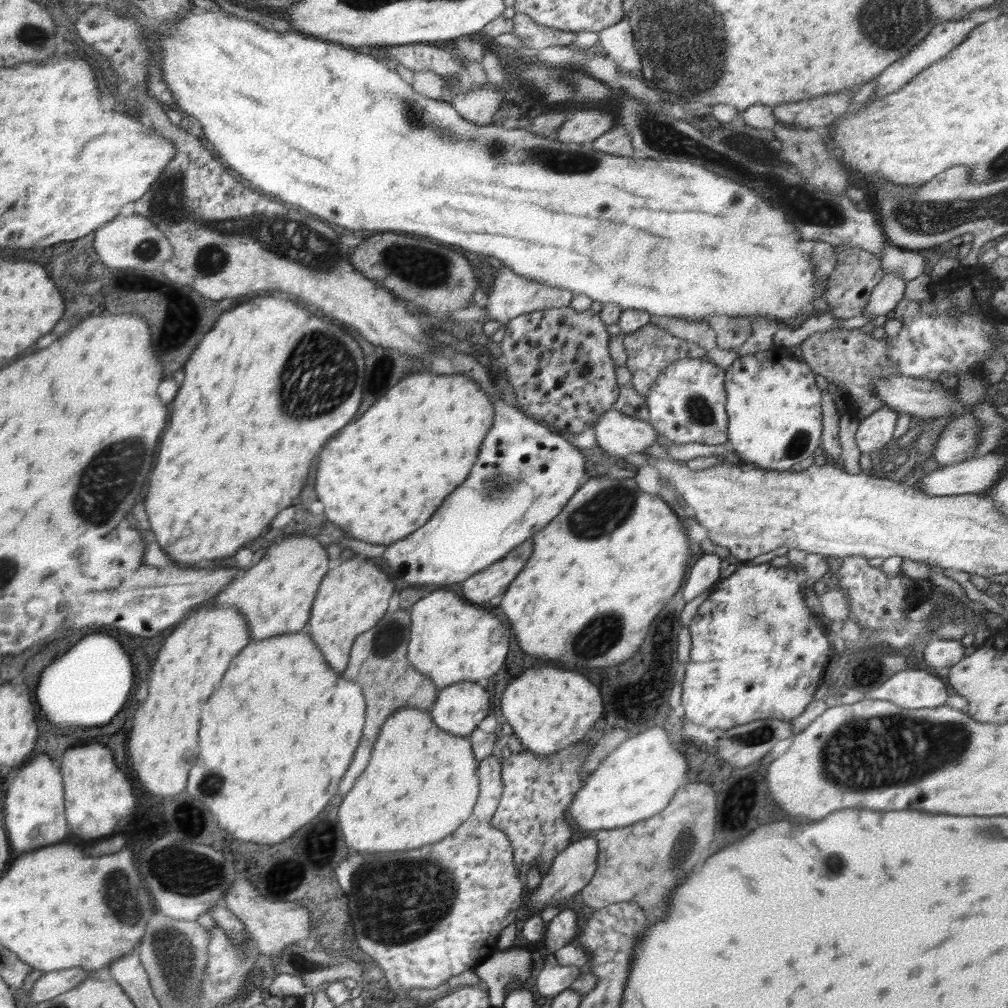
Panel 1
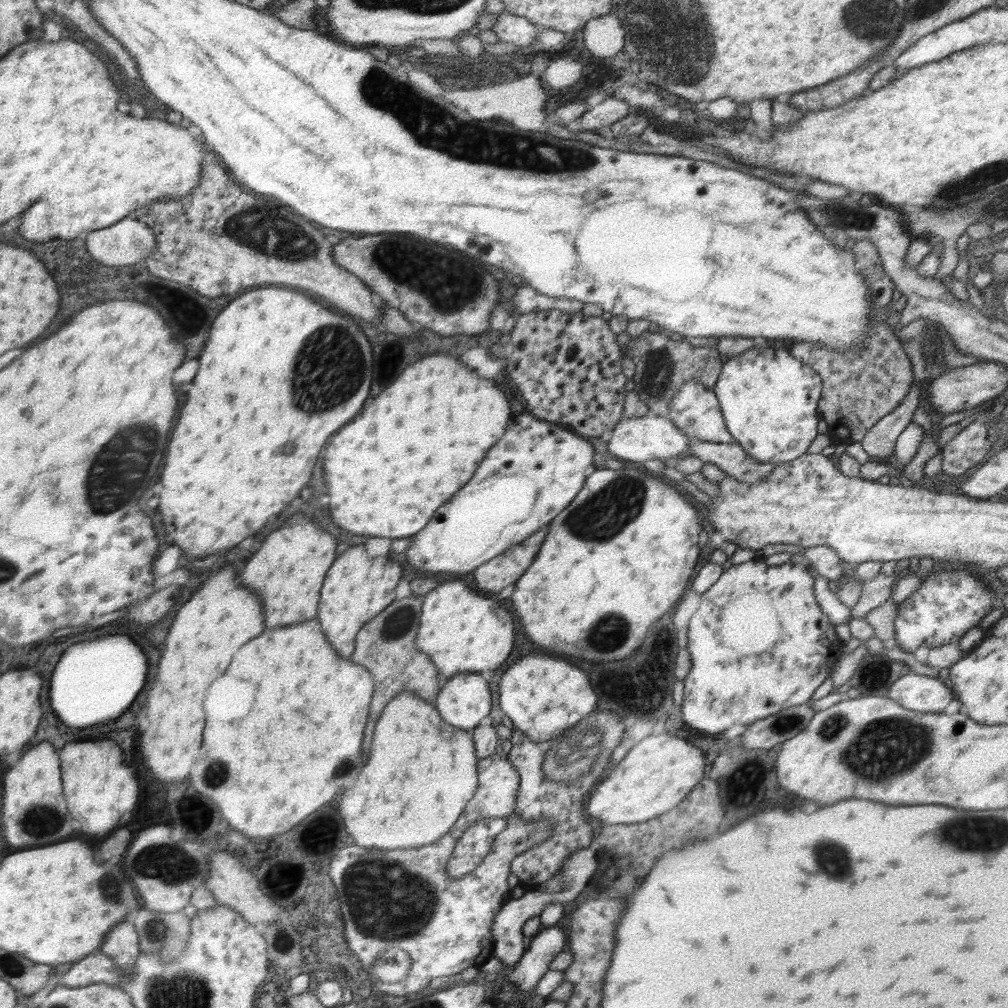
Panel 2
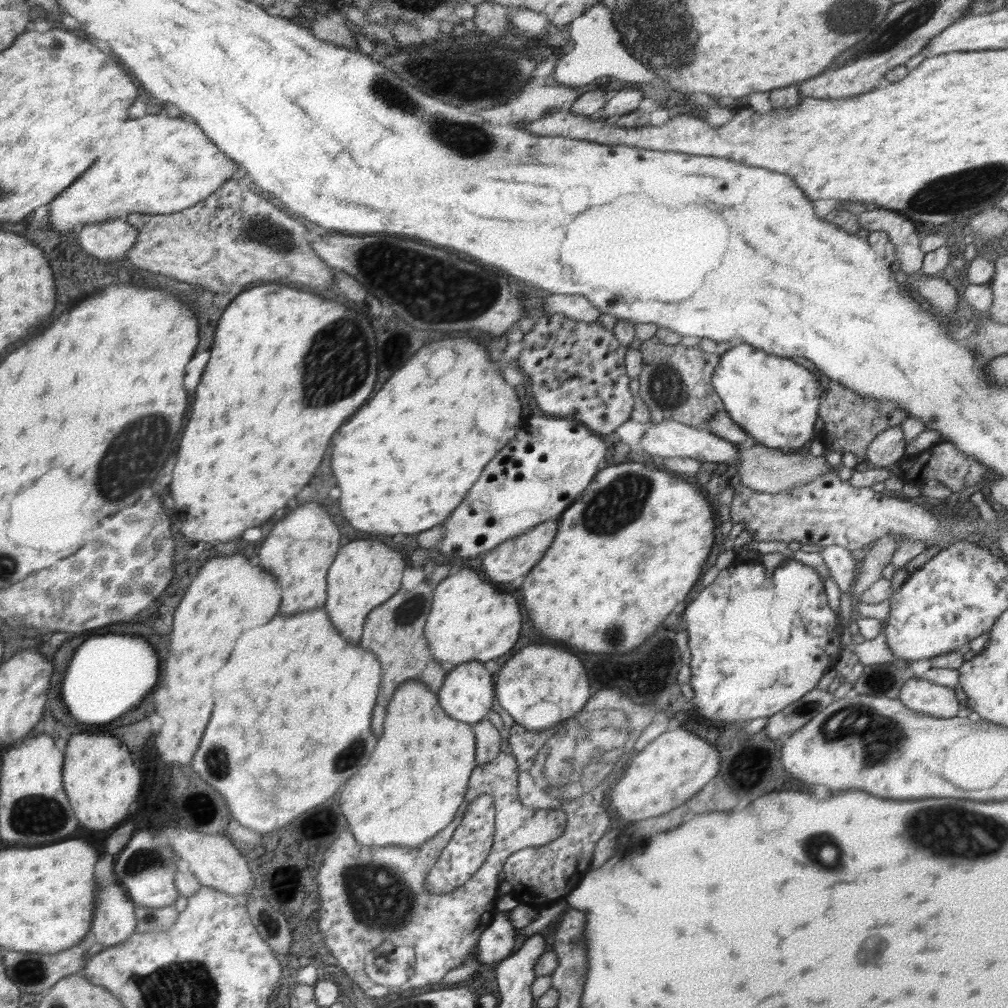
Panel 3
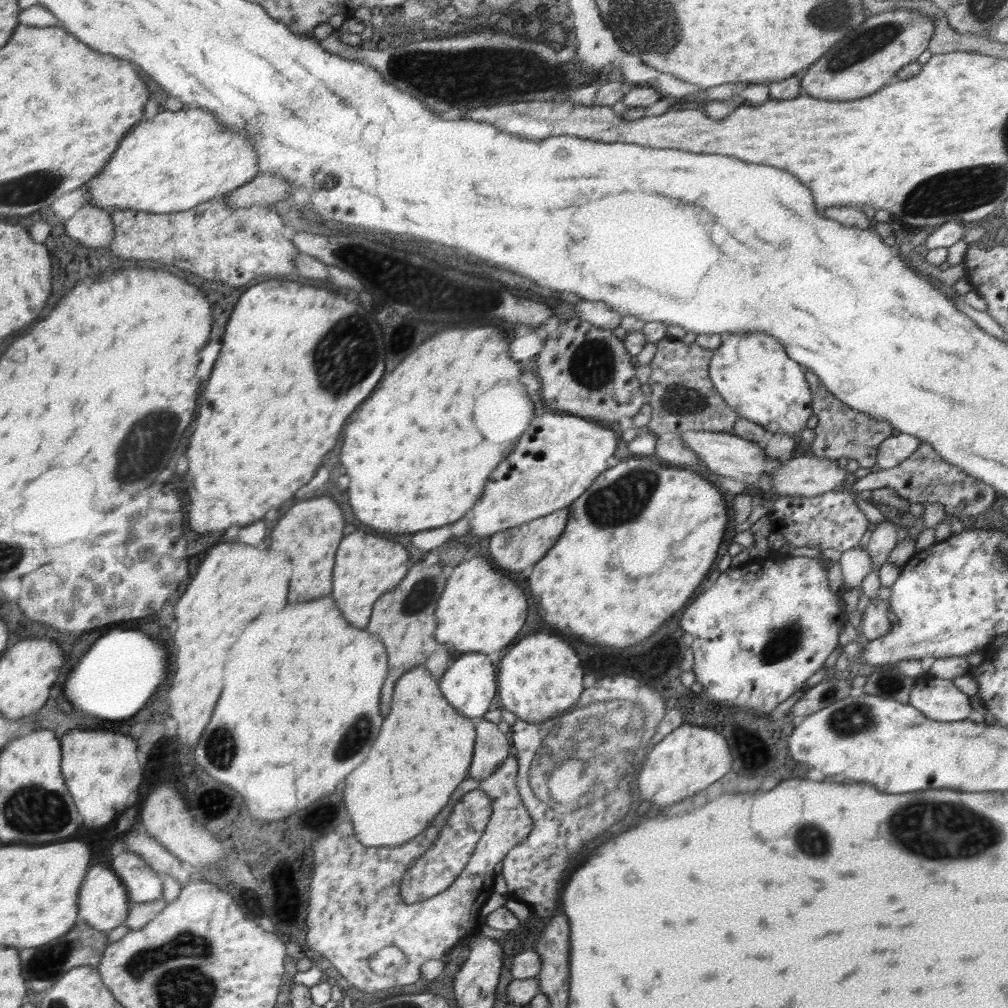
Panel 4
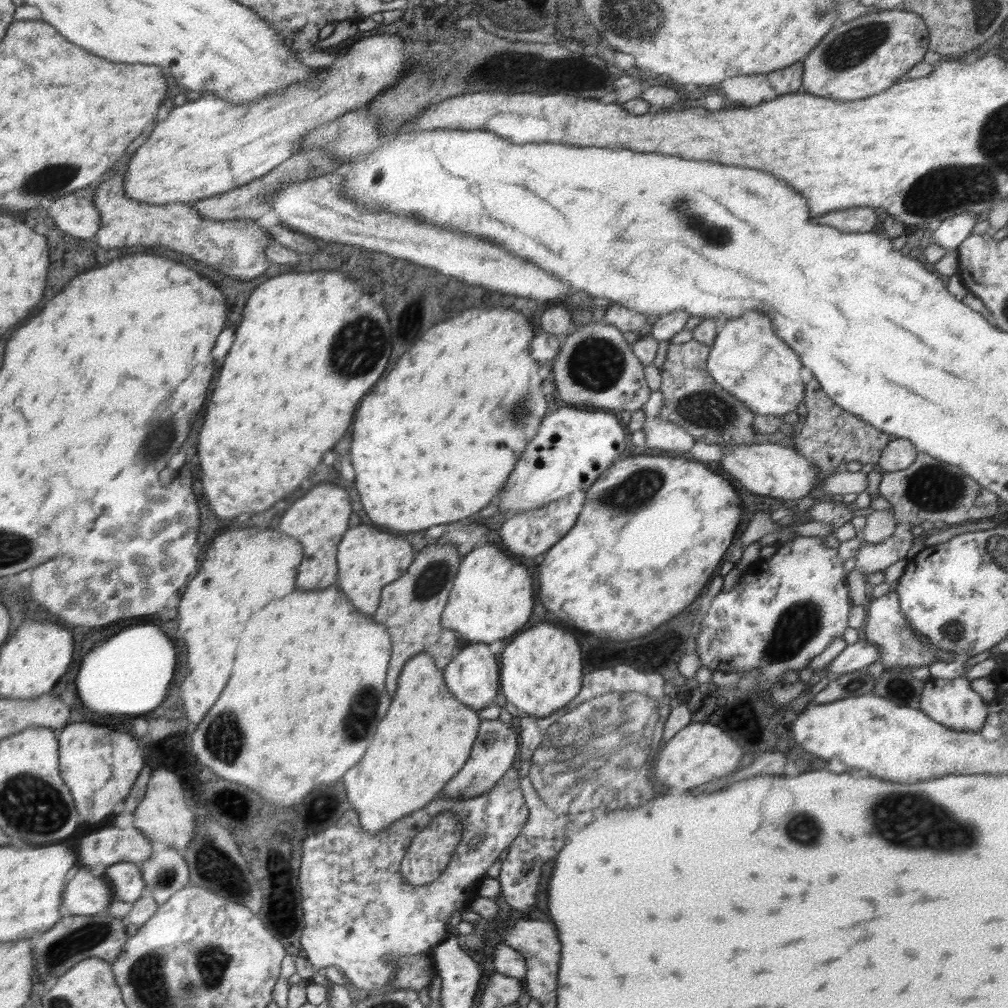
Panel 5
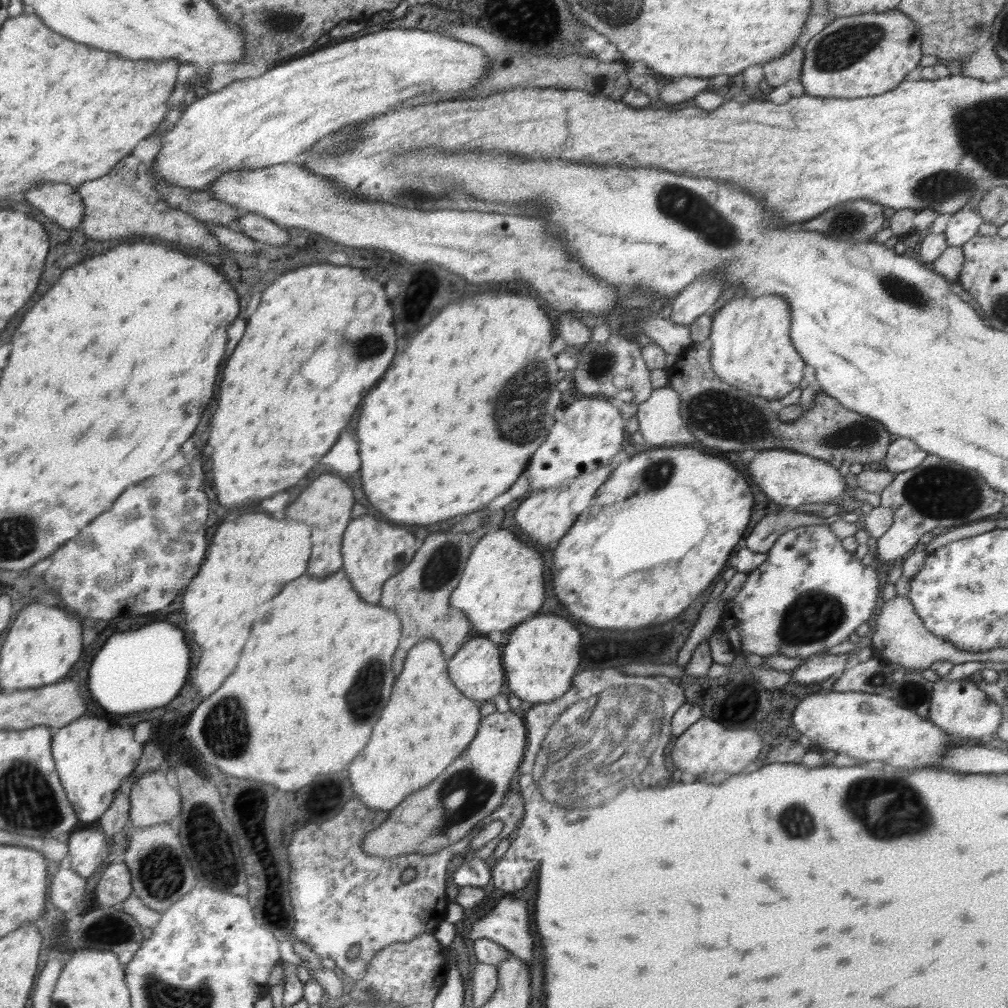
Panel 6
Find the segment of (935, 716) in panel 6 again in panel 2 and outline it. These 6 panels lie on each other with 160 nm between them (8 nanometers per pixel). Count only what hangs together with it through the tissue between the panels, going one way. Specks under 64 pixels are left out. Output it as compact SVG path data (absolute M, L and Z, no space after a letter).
M914 670L897 678L883 693L900 706L916 712L943 712L955 699L949 684L935 674L920 675Z

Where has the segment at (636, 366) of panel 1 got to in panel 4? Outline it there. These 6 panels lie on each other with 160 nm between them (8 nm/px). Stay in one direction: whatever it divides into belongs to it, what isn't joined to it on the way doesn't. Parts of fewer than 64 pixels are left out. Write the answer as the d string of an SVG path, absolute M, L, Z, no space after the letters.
M668 336L656 342L656 346L656 354L648 365L651 369L648 383L652 389L648 429L661 437L686 431L730 433L739 416L726 404L709 377L714 350L702 348L695 342L685 344Z

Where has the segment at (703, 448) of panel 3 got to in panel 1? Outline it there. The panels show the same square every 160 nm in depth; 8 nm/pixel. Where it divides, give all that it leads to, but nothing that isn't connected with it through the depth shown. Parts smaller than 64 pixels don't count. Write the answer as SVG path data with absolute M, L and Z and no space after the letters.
M614 408L600 414L593 429L604 452L623 459L629 454L648 452L648 446L656 444L659 436L648 421L632 418Z

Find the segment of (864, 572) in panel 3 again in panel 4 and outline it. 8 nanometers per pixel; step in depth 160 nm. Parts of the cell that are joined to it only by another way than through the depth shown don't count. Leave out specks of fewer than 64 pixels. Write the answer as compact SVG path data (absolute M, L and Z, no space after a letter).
M892 521L880 522L869 532L862 546L870 553L872 570L886 563L890 551L897 545L897 526Z

